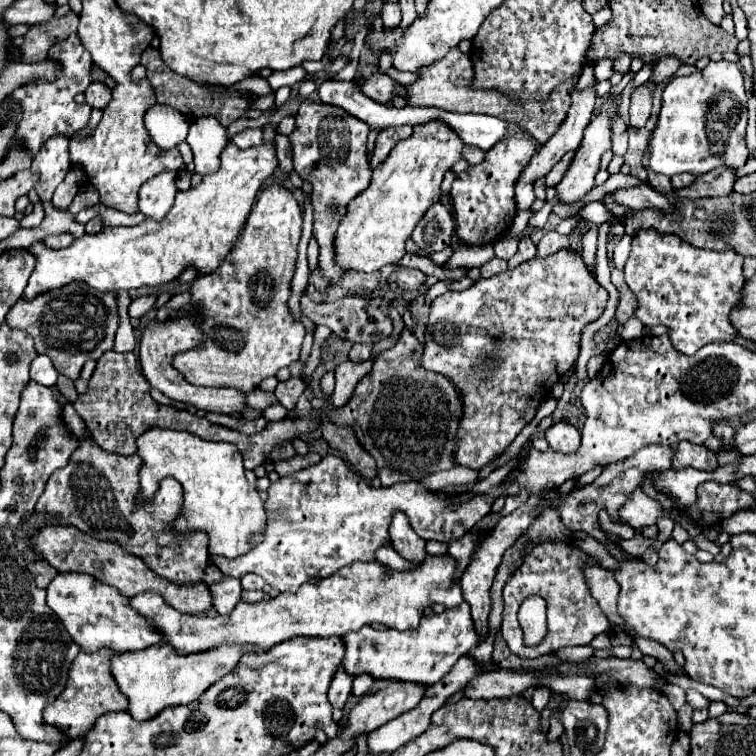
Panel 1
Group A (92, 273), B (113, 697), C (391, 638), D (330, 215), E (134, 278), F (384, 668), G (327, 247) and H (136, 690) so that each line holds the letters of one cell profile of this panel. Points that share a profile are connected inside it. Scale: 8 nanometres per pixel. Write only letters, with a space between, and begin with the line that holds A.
A E
B
C F
D G
H

